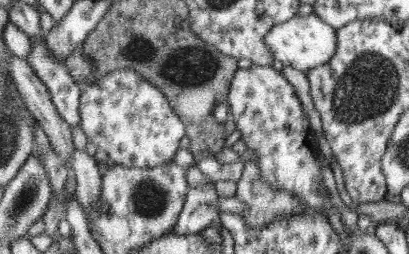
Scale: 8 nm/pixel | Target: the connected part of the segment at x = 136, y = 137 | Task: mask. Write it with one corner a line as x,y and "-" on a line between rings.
118,69
102,76
96,83
85,86
80,96
80,126
87,140
104,150
112,163
124,167
152,168
168,165
177,153
180,140
187,133
186,122
169,104
164,92
136,70

